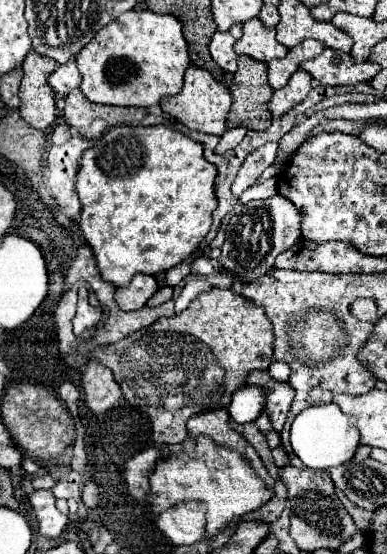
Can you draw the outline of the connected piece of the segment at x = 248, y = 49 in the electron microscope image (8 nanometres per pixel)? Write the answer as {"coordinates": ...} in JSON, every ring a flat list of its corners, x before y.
{"coordinates":[[257,17,243,25,243,37,239,39,239,43,235,43,235,53,249,55,263,63,277,57,285,57,287,51,287,47,277,43,275,29,265,27]]}

